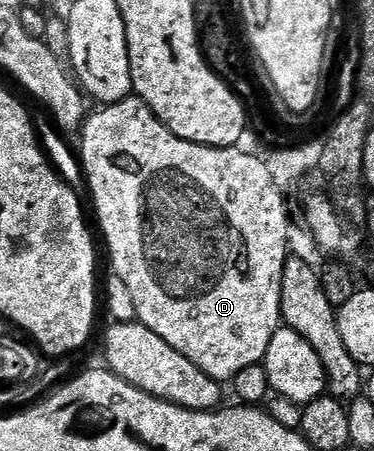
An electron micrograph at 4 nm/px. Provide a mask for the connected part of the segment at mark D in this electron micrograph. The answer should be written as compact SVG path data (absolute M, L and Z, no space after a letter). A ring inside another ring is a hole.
M134 95L126 97L124 101L118 101L112 105L100 108L100 113L92 112L87 120L83 122L81 130L81 138L83 137L83 157L81 153L81 173L87 177L87 185L91 188L91 197L95 200L95 213L99 216L99 229L103 232L103 237L107 240L107 253L111 256L110 272L121 279L121 283L125 283L125 287L129 287L129 295L133 299L133 307L135 308L135 316L137 320L145 327L149 327L149 331L153 331L153 335L161 335L161 339L165 339L165 343L169 343L169 347L173 347L173 351L181 351L181 355L185 355L185 359L189 359L189 363L197 363L197 367L201 367L201 371L205 371L205 375L209 375L215 381L220 383L234 382L237 371L245 371L245 367L253 367L262 362L263 356L269 351L269 343L273 343L273 335L281 327L283 312L281 311L281 279L285 271L285 263L287 262L291 249L291 213L287 210L287 201L284 190L277 187L273 181L272 175L266 166L262 156L254 157L251 153L246 153L243 147L232 147L230 149L218 149L217 147L209 147L208 145L198 145L197 143L189 143L185 139L181 139L177 135L173 135L173 131L169 131L169 127L165 127L165 123L161 123L157 119L157 115L153 115L153 111L145 104L140 97Z

